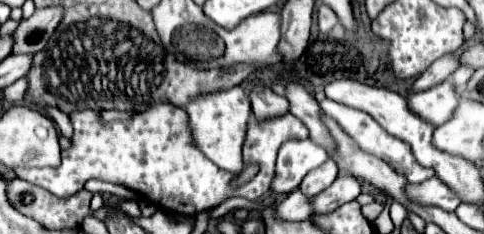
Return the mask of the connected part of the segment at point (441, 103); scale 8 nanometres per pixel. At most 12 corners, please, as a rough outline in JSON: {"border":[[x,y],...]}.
{"border":[[449,79],[407,97],[435,127],[453,117],[461,91]]}

